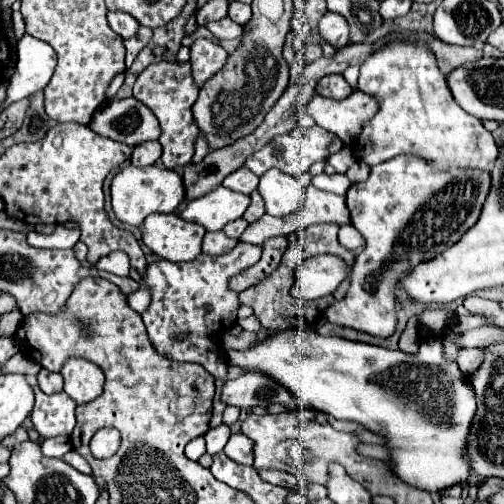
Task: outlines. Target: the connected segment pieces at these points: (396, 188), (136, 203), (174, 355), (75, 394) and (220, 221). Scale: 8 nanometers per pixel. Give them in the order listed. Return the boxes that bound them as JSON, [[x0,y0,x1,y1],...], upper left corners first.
[[291,155,491,339],[111,165,185,225],[141,243,261,379],[61,357,105,405],[181,185,249,231]]

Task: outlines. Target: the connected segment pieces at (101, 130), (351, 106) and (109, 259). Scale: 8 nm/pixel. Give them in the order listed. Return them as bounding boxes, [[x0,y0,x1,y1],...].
[[89,97,161,147],[305,90,379,145],[95,251,131,277]]

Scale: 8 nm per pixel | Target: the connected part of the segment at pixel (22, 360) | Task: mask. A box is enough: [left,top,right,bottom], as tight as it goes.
[3,351,41,375]

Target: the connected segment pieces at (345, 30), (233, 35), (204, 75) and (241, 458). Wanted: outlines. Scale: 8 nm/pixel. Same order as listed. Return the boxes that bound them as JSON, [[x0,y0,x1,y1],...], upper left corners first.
[[317,13,349,49],[207,19,243,41],[189,39,229,89],[225,433,253,465]]

